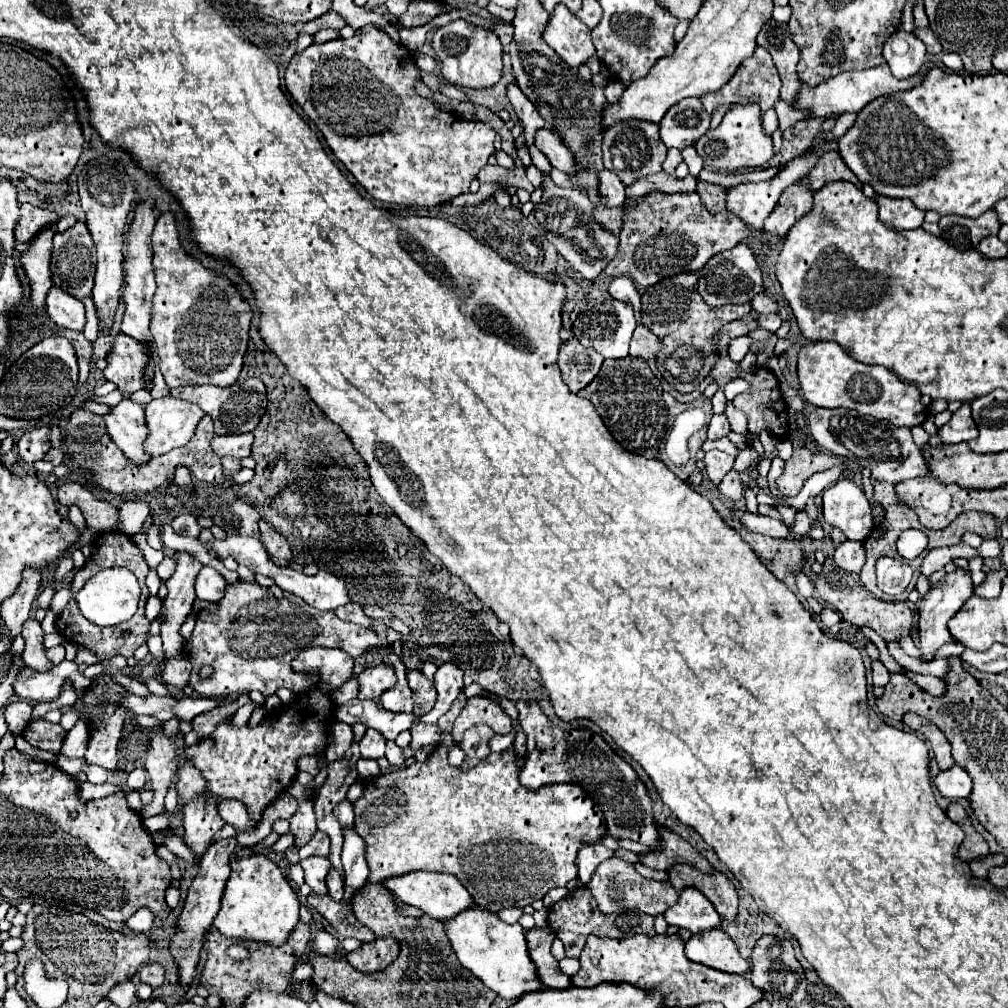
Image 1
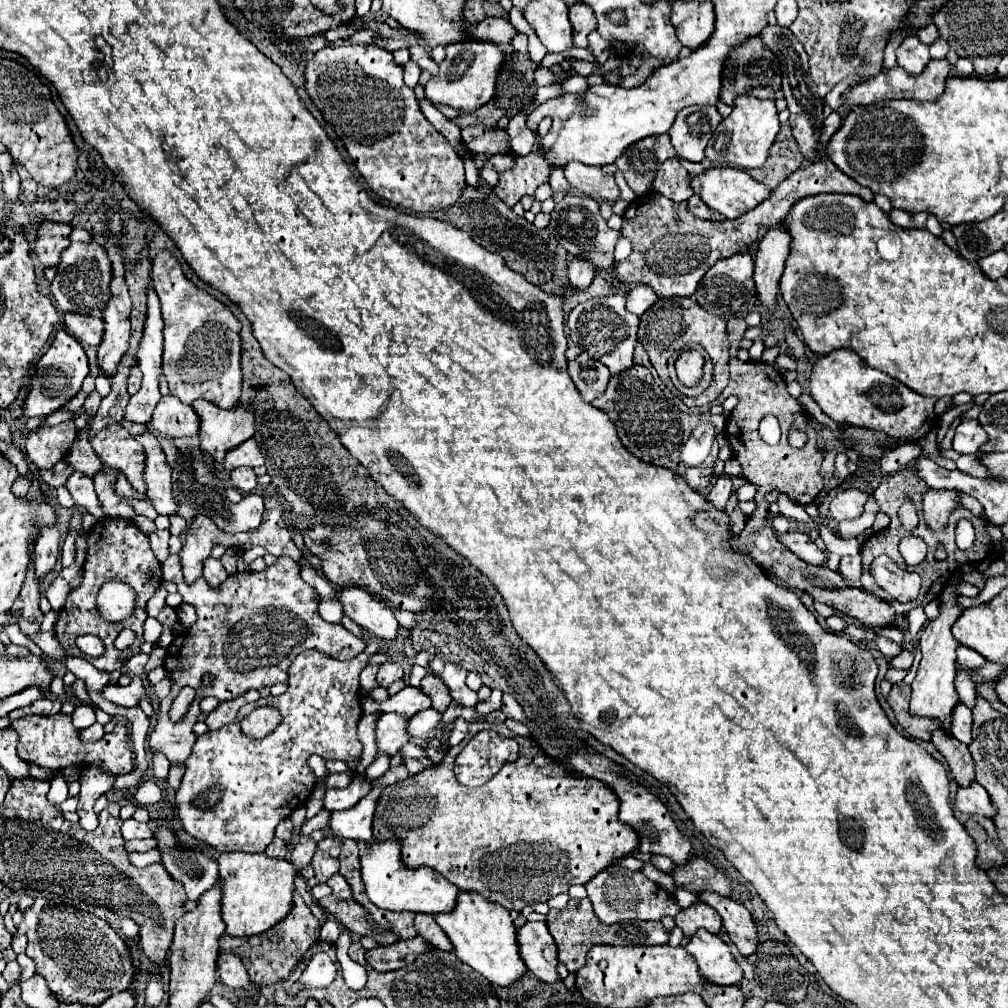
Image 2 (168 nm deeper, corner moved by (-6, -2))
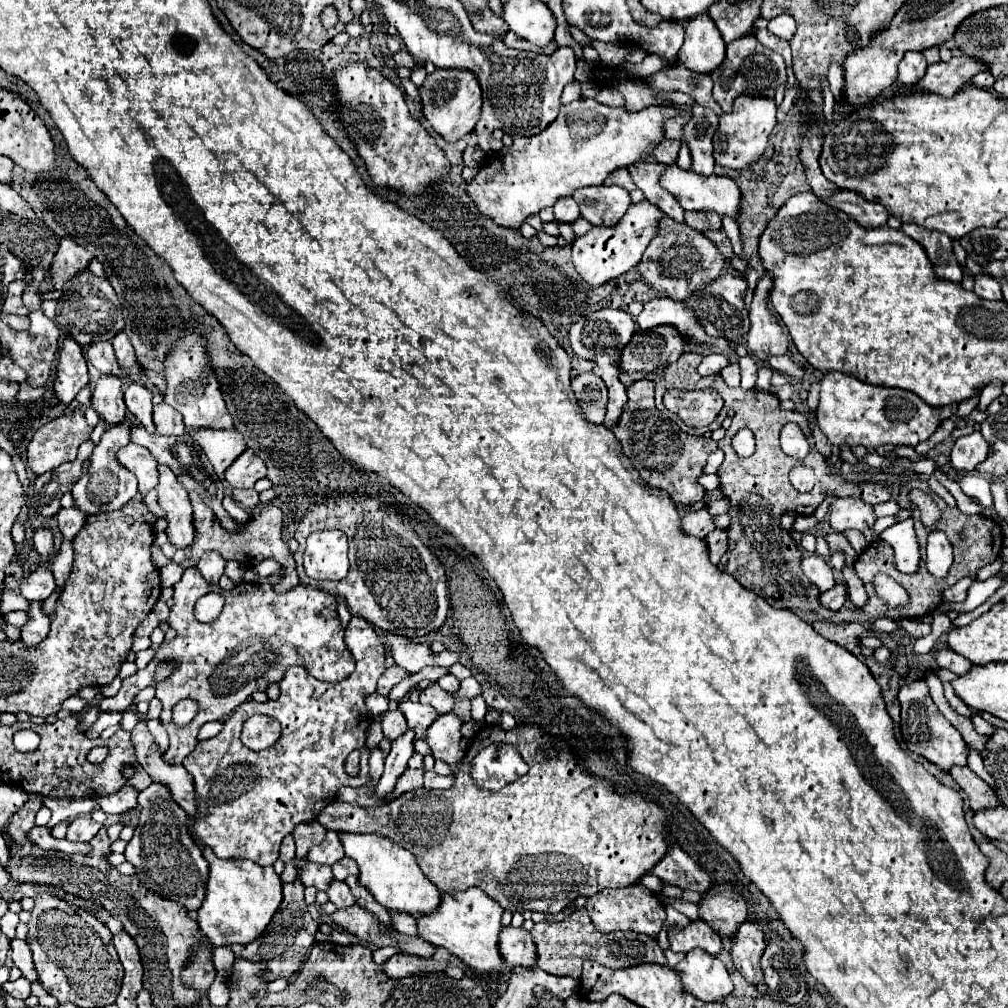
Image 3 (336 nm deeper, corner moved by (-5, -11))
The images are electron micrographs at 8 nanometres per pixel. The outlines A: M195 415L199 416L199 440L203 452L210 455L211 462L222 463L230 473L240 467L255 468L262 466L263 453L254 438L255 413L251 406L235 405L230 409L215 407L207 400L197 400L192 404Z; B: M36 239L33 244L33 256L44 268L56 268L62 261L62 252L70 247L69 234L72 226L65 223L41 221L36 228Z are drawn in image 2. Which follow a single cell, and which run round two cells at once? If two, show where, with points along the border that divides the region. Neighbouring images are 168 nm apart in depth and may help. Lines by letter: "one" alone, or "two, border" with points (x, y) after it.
A: two, border (251, 438), (249, 437), (236, 447), (233, 447), (224, 456), (222, 462)
B: one

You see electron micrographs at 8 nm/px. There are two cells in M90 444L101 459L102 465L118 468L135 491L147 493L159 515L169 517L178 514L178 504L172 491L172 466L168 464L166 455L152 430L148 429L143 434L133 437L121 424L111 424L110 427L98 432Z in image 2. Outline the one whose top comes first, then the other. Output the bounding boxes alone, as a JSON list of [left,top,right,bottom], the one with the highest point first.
[[90,424,146,493],[134,429,178,516]]

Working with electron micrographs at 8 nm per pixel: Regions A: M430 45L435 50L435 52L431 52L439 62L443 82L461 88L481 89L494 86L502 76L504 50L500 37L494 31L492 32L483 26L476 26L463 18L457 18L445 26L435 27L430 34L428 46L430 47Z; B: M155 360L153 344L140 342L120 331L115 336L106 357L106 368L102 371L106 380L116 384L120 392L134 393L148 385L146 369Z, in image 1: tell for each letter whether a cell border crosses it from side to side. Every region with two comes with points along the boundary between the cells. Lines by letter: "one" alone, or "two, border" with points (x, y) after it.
A: one
B: one

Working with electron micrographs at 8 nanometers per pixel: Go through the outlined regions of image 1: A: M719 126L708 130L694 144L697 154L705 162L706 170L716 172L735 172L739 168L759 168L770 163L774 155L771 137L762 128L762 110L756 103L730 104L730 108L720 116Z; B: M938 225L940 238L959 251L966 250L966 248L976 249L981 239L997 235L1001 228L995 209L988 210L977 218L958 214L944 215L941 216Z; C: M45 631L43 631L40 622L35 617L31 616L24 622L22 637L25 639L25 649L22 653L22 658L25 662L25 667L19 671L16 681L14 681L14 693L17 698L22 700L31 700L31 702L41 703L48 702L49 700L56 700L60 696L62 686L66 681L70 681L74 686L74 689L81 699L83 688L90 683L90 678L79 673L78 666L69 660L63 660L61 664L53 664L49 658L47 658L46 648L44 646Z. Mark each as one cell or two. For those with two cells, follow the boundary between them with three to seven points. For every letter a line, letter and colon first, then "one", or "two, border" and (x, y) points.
A: one
B: one
C: two, border (26, 666), (40, 671), (48, 671), (55, 666)

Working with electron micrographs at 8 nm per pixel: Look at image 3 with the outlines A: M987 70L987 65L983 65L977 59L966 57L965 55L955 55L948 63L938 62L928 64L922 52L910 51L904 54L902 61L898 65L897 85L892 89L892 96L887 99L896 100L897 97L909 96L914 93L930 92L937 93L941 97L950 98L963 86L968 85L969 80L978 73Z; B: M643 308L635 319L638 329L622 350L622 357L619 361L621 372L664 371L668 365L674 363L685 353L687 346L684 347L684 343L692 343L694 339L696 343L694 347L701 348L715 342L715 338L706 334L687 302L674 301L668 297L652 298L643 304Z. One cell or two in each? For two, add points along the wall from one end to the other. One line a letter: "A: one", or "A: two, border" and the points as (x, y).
A: two, border (928, 64), (925, 73), (912, 86), (898, 85)
B: two, border (638, 329), (651, 328), (659, 324), (670, 324), (688, 342)

